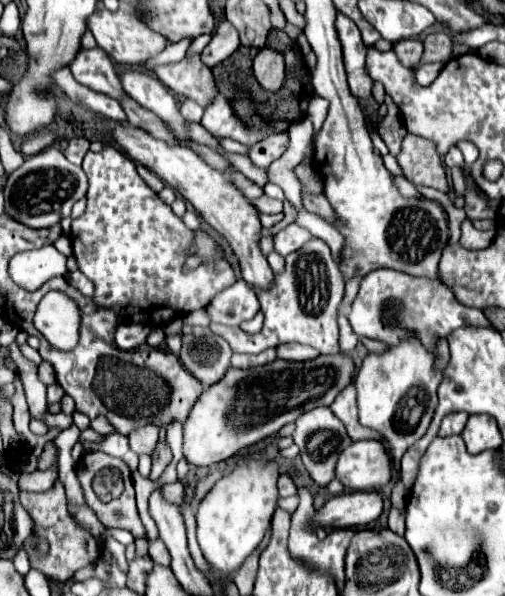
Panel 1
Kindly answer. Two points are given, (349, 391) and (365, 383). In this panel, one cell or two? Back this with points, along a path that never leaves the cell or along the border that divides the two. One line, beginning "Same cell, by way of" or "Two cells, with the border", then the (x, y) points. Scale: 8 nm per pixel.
Two cells, with the border (353, 383), (357, 391), (360, 423), (381, 433), (384, 442)

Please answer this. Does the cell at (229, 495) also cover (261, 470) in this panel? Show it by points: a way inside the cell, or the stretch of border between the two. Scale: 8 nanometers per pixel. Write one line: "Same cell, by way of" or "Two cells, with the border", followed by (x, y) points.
Same cell, by way of (244, 482)

